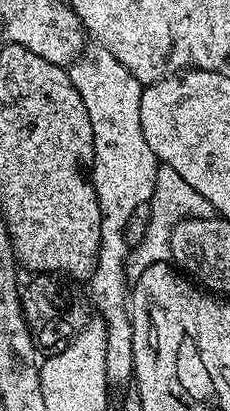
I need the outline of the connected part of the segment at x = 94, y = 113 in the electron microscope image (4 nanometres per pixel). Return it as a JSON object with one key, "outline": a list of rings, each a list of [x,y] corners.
{"outline":[[[104,52],[86,53],[67,66],[71,84],[87,108],[87,120],[91,120],[93,133],[93,168],[91,177],[101,213],[101,239],[97,263],[87,279],[87,293],[91,306],[99,313],[99,321],[107,332],[107,380],[110,387],[125,388],[133,377],[133,325],[127,305],[126,258],[131,247],[125,242],[127,220],[139,204],[149,203],[155,188],[158,160],[151,152],[147,140],[143,140],[143,128],[139,124],[139,100],[143,83],[135,80],[115,56]]]}

